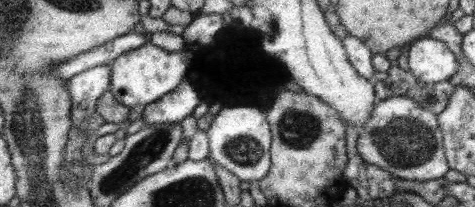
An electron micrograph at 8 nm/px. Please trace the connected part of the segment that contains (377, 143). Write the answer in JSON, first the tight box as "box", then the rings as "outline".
{"box":[356,96,450,181],"outline":[[[394,96],[375,105],[368,122],[358,131],[356,151],[365,162],[407,181],[433,181],[450,170],[437,115],[404,96]]]}

